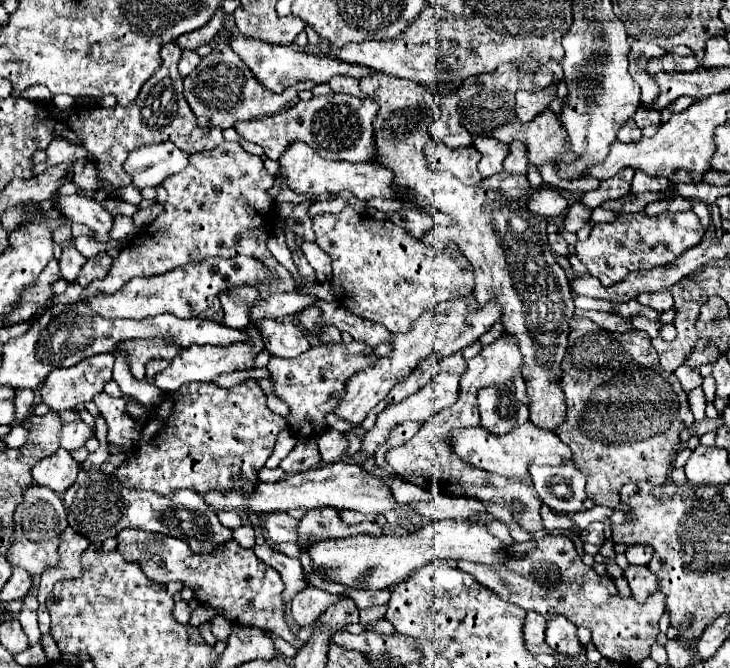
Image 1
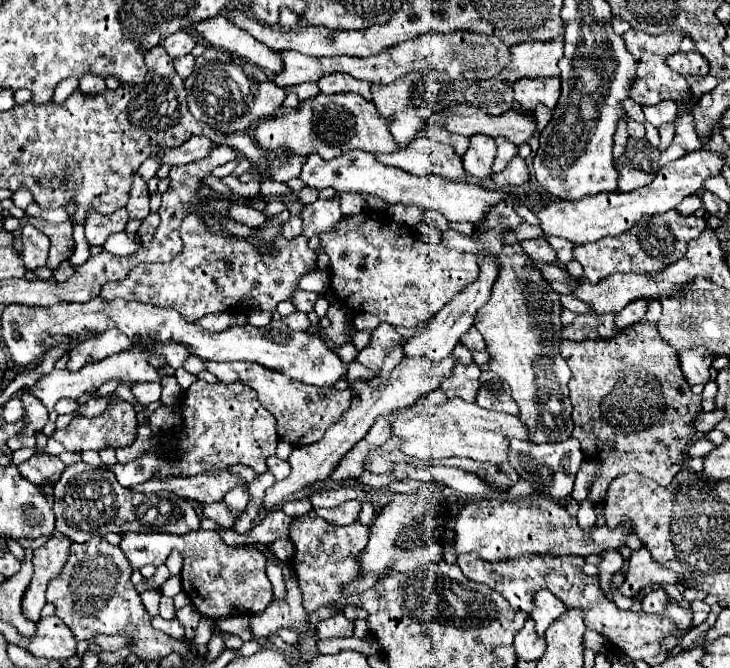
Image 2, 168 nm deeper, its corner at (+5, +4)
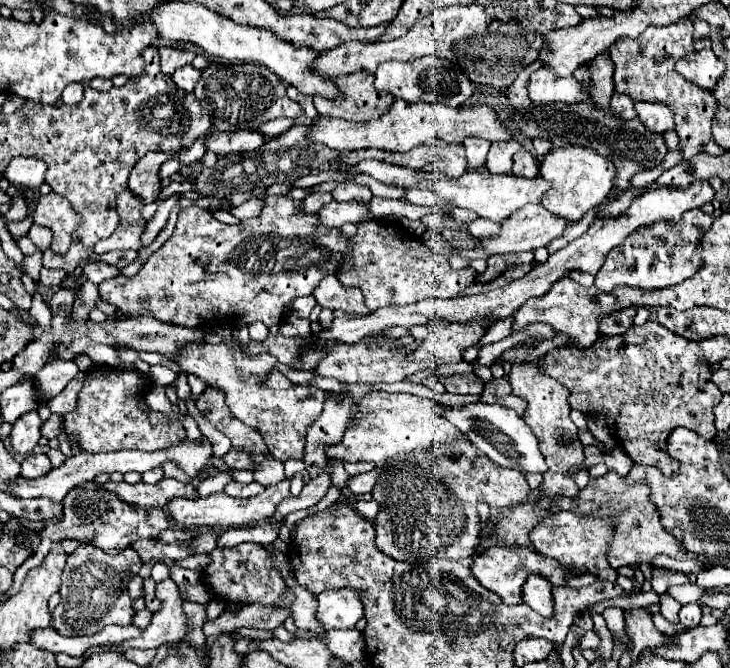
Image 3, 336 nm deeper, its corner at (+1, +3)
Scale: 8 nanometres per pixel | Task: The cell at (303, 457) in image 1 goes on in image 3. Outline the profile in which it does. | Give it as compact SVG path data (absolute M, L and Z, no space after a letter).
M267 453L267 455L253 455L253 463L255 463L255 467L251 469L251 473L253 473L255 481L261 483L263 487L275 485L277 481L285 479L283 463L279 459L275 459L271 453Z

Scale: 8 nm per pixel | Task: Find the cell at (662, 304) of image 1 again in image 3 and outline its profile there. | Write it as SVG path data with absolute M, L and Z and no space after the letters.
M627 307L621 311L615 311L607 317L599 319L599 333L603 335L621 335L625 333L631 325L633 325L633 317L635 317L635 307Z

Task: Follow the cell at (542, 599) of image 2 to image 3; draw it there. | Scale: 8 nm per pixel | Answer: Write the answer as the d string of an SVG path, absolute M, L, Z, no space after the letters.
M539 573L529 575L523 589L521 589L521 599L531 605L539 615L551 617L553 615L553 597L551 597L551 583L541 577Z

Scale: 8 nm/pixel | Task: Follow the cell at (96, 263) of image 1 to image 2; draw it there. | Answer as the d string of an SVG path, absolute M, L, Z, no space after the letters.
M65 260L65 262L61 262L61 268L55 270L55 280L57 282L65 282L65 280L69 280L75 274L75 270L77 268L73 264L69 264L69 260Z

